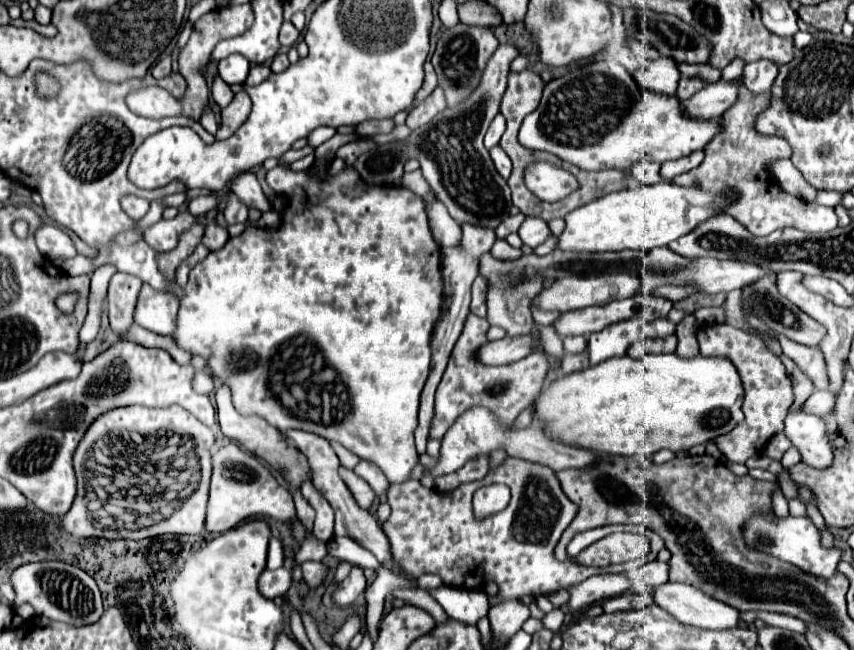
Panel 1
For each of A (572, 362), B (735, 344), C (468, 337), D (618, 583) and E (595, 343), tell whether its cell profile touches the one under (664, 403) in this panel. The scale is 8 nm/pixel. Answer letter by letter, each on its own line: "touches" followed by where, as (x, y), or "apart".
A: touches (574, 371)
B: touches (741, 383)
C: touches (538, 395)
D: apart
E: touches (606, 359)

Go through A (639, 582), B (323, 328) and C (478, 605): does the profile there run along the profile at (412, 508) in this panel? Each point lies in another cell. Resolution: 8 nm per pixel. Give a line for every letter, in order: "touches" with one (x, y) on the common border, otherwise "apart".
A: touches (632, 570)
B: touches (401, 483)
C: touches (462, 587)

